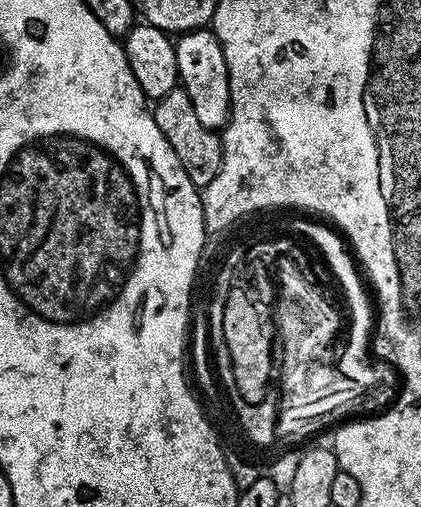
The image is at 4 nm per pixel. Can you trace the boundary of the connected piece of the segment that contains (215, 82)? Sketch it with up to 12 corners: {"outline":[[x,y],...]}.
{"outline":[[208,27],[180,33],[179,84],[199,122],[229,123],[223,46]]}

